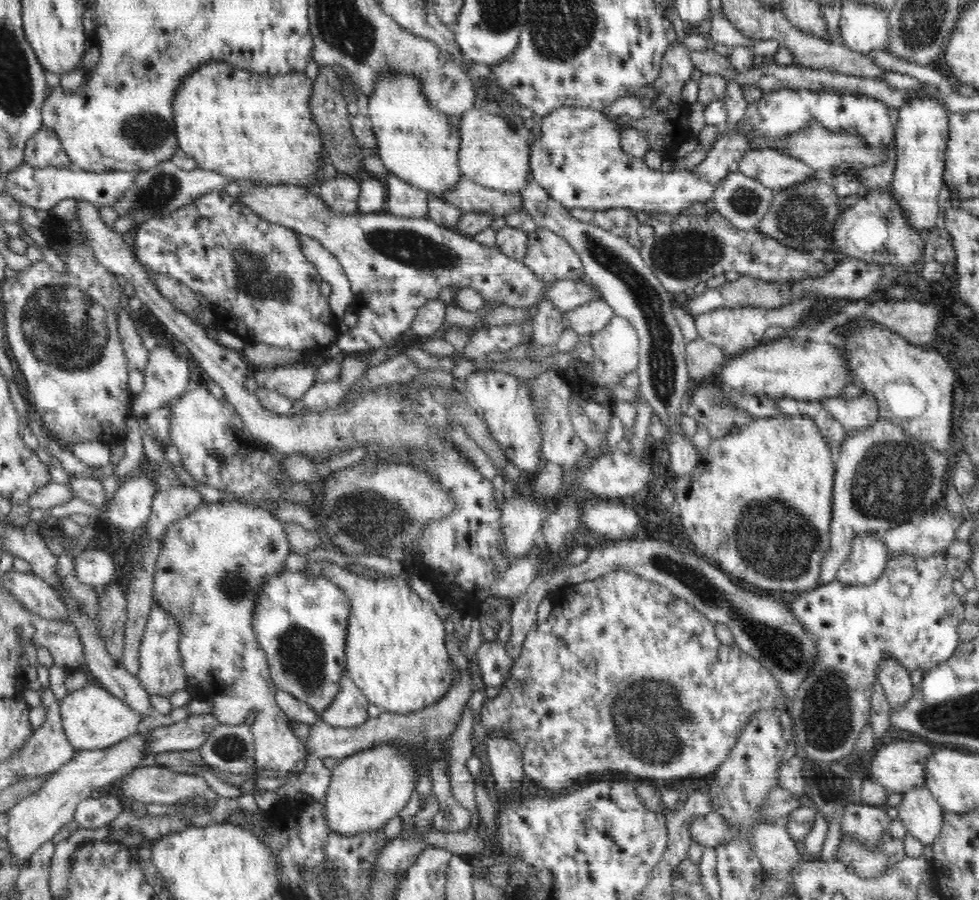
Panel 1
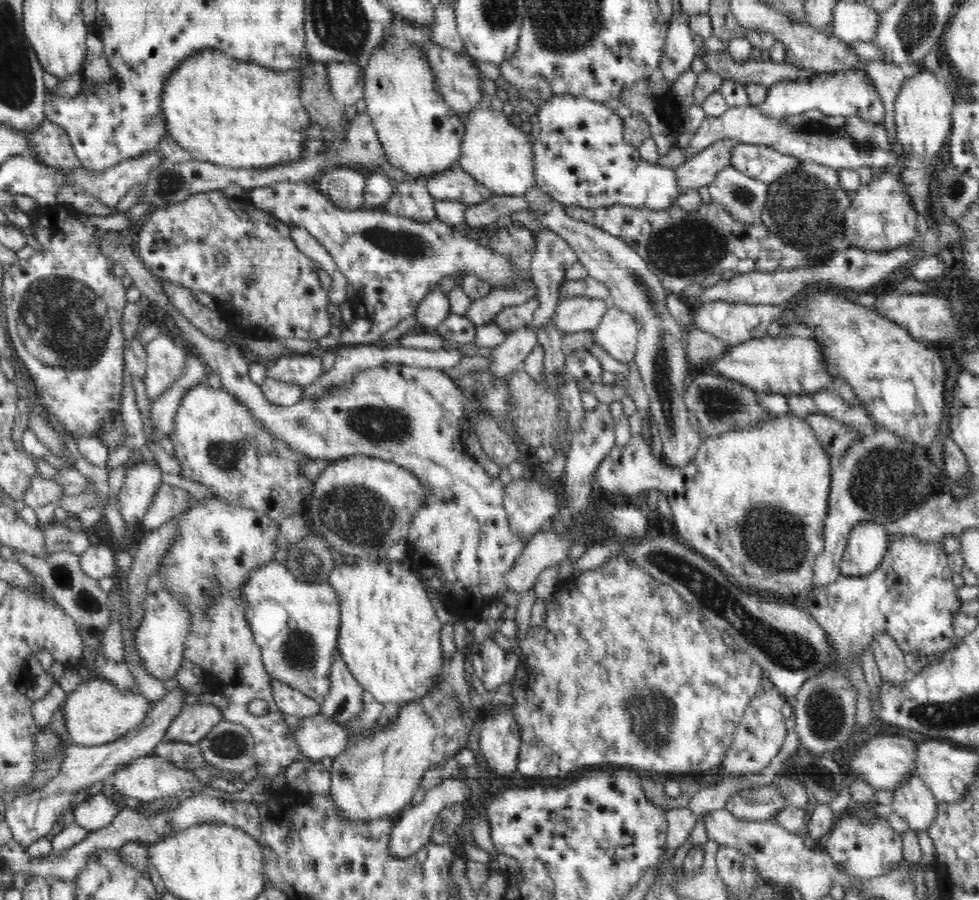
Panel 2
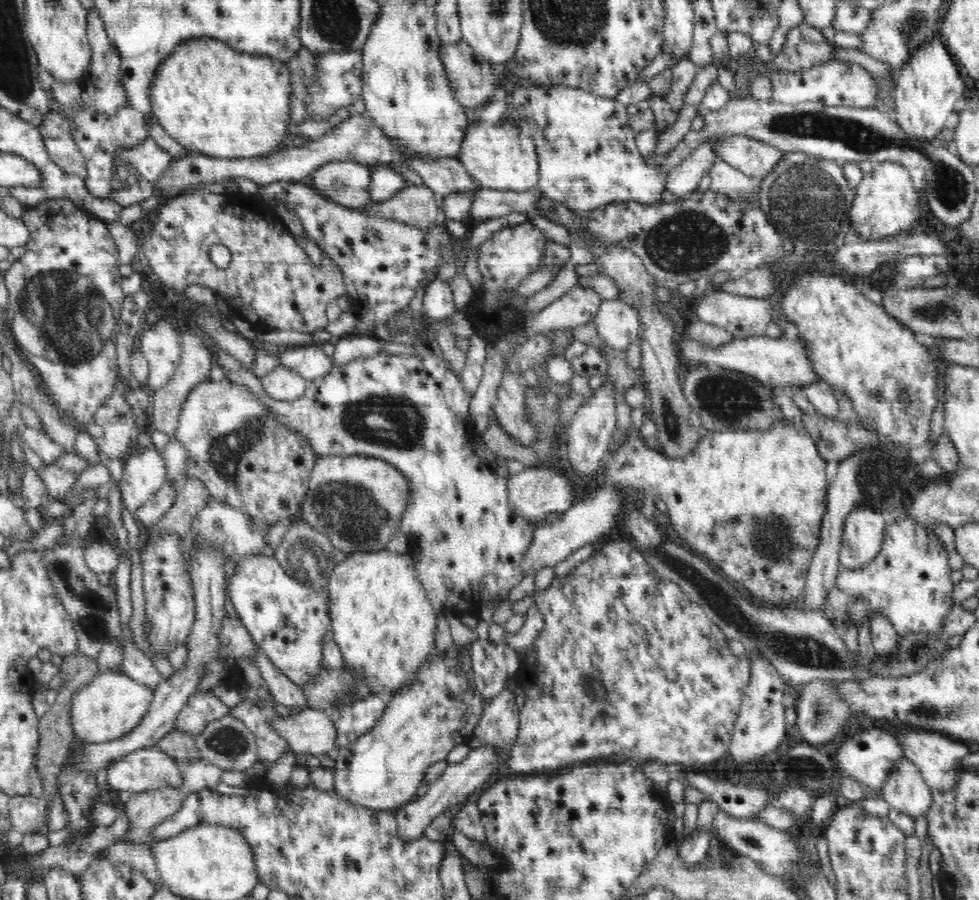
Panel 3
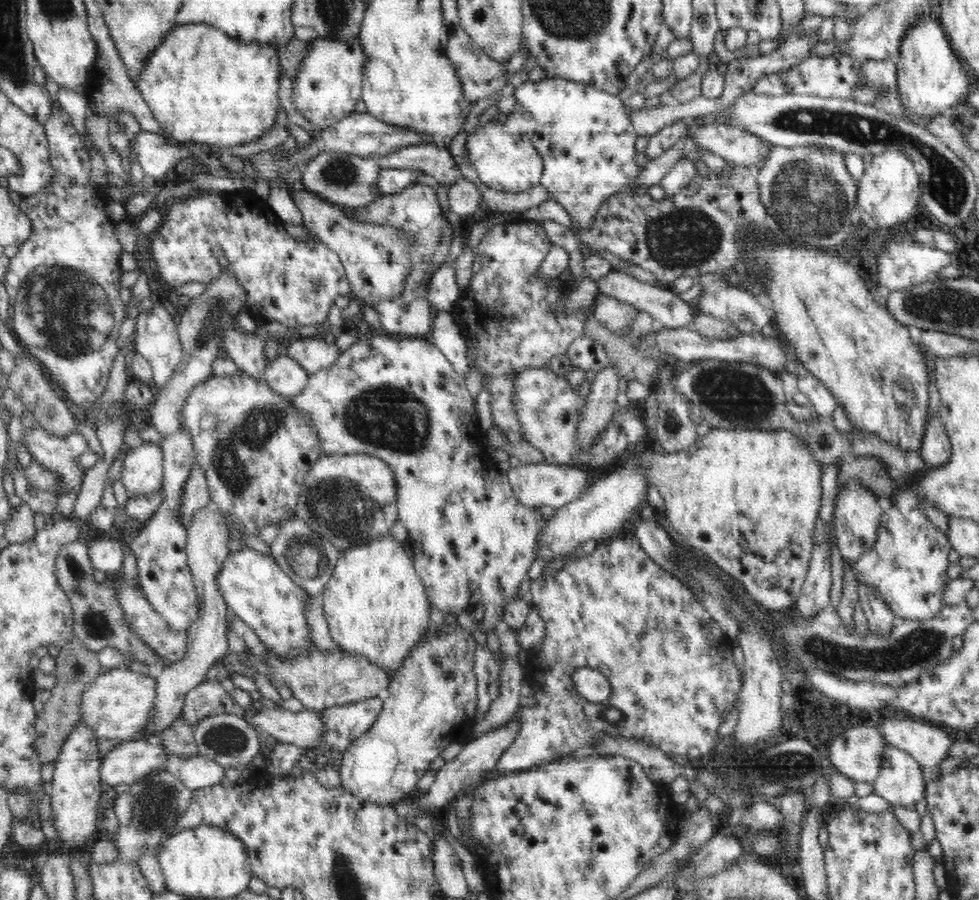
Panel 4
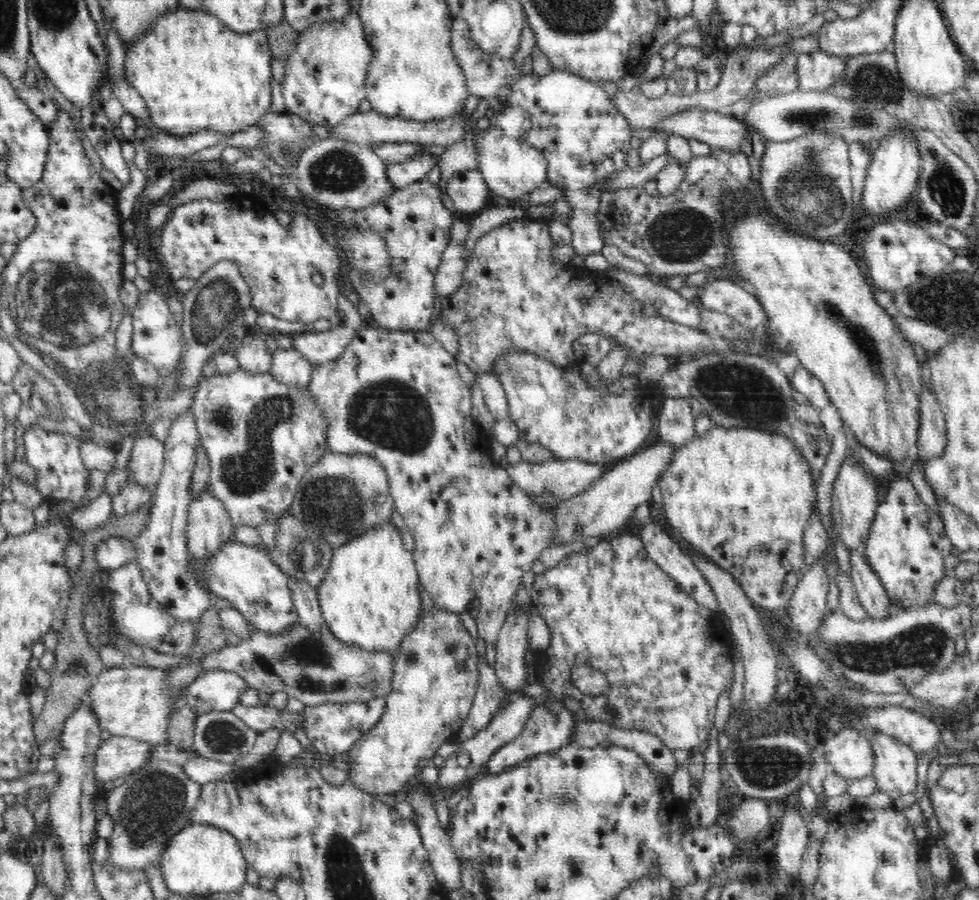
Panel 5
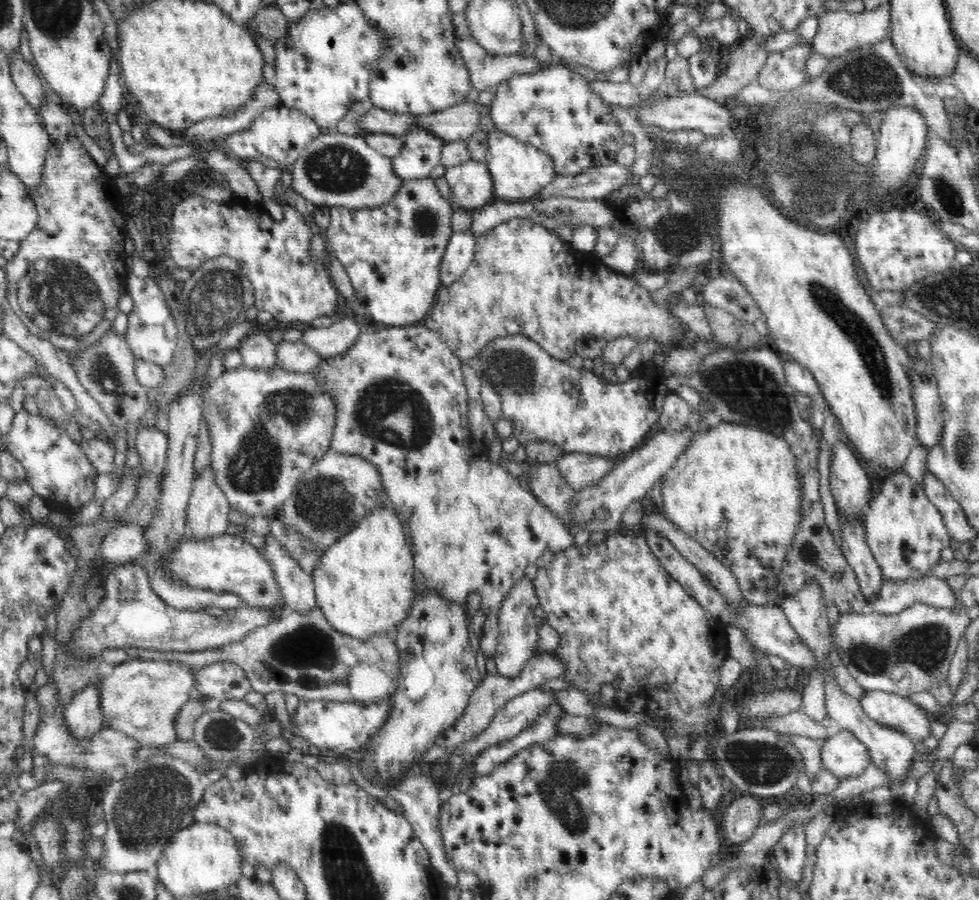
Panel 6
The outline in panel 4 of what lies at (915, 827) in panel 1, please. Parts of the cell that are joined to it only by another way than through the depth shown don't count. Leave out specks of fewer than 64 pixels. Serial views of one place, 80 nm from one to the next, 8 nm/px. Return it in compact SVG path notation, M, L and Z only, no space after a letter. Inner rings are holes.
M892 745L885 746L883 761L879 766L877 777L873 780L873 794L886 799L892 806L911 808L916 806L920 799L926 798L925 784L920 765L908 751Z

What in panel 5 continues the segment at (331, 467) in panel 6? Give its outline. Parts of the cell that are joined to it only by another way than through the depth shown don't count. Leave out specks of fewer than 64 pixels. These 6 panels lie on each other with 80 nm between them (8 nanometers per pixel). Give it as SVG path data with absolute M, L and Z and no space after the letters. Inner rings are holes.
M329 451L302 477L296 497L292 501L288 513L283 514L282 518L276 522L276 544L274 549L270 550L270 557L282 569L282 572L288 572L289 576L294 575L294 577L308 582L312 588L317 589L320 586L320 582L324 580L325 573L328 570L327 566L330 566L333 549L345 545L351 538L364 534L368 529L372 529L373 526L381 525L383 522L390 520L394 510L395 504L393 497L390 495L389 480L380 462L361 453L342 455ZM315 545L321 551L319 565L310 571L305 571L301 568L294 548Z

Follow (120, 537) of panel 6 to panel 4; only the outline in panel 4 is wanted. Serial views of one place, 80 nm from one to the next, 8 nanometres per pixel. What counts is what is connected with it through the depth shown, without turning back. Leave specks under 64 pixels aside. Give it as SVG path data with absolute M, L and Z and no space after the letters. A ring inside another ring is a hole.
M117 538L86 539L90 562L102 572L118 572L124 562L124 545Z

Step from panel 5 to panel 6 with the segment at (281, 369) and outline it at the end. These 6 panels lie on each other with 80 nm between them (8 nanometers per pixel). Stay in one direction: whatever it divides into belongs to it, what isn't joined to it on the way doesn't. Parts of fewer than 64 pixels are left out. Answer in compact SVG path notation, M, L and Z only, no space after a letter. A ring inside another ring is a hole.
M302 340L297 342L283 341L277 346L277 364L283 369L296 373L307 373L318 369L324 360L315 354L312 348Z

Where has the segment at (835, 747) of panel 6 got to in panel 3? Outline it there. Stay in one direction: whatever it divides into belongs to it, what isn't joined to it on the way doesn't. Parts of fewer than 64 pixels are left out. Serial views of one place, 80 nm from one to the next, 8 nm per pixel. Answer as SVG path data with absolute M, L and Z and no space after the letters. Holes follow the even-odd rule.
M869 724L862 732L844 738L833 760L841 775L855 778L863 786L879 790L888 773L902 757L905 756L899 740L894 735Z

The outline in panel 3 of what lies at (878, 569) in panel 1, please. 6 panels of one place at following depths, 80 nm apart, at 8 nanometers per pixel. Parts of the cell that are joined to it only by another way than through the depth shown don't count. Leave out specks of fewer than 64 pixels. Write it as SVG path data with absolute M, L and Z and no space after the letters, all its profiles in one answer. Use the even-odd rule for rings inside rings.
M868 505L855 506L848 514L842 531L839 564L855 569L873 561L885 537L886 520L880 511Z

